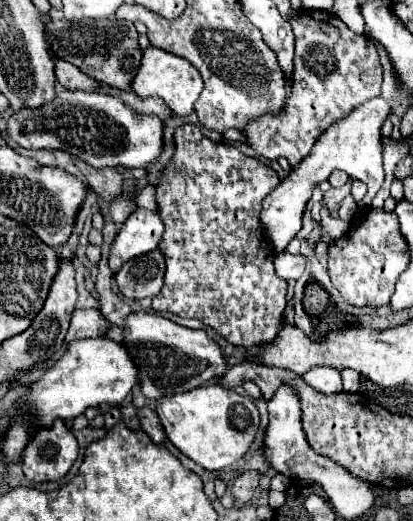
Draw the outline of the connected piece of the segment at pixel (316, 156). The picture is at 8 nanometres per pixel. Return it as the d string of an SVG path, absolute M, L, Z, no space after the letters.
M380 96L354 108L346 118L342 118L342 120L334 122L330 128L326 128L318 136L312 152L300 164L296 164L290 170L290 174L264 198L260 222L262 222L262 230L268 236L274 252L284 252L288 242L300 232L302 216L304 216L304 210L306 210L306 204L312 196L314 186L328 180L328 176L336 168L344 168L344 172L348 172L352 178L362 180L368 186L364 206L358 210L356 218L360 218L362 210L370 208L372 198L376 196L376 192L380 190L380 186L384 182L384 168L382 168L382 150L384 148L380 142L382 140L380 126L388 114L390 114L390 106Z

